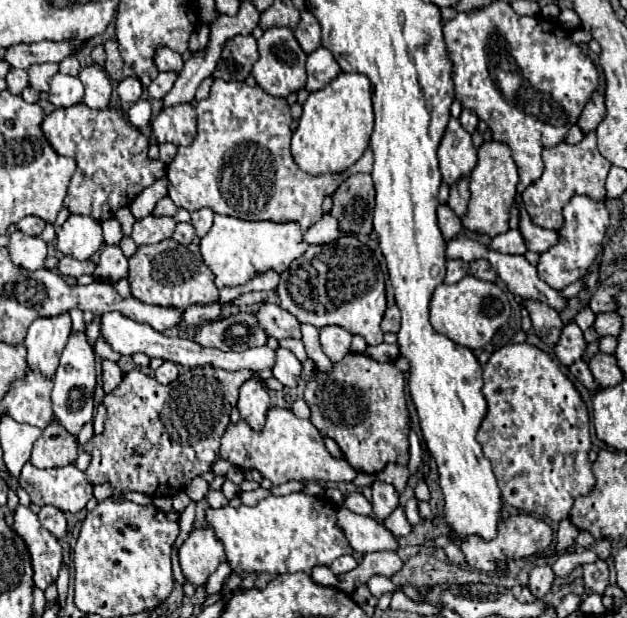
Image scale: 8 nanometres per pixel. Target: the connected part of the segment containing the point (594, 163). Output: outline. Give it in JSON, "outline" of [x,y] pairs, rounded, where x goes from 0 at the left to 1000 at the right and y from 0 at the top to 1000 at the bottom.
{"outline":[[[939,215],[930,222],[920,235],[892,231],[888,238],[866,244],[869,277],[863,290],[850,299],[844,299],[831,319],[837,328],[837,341],[847,351],[847,361],[869,367],[869,371],[895,371],[901,364],[898,358],[898,335],[907,328],[914,316],[936,316],[949,325],[962,325],[965,316],[965,290],[974,273],[974,264],[955,248],[949,215]]]}

